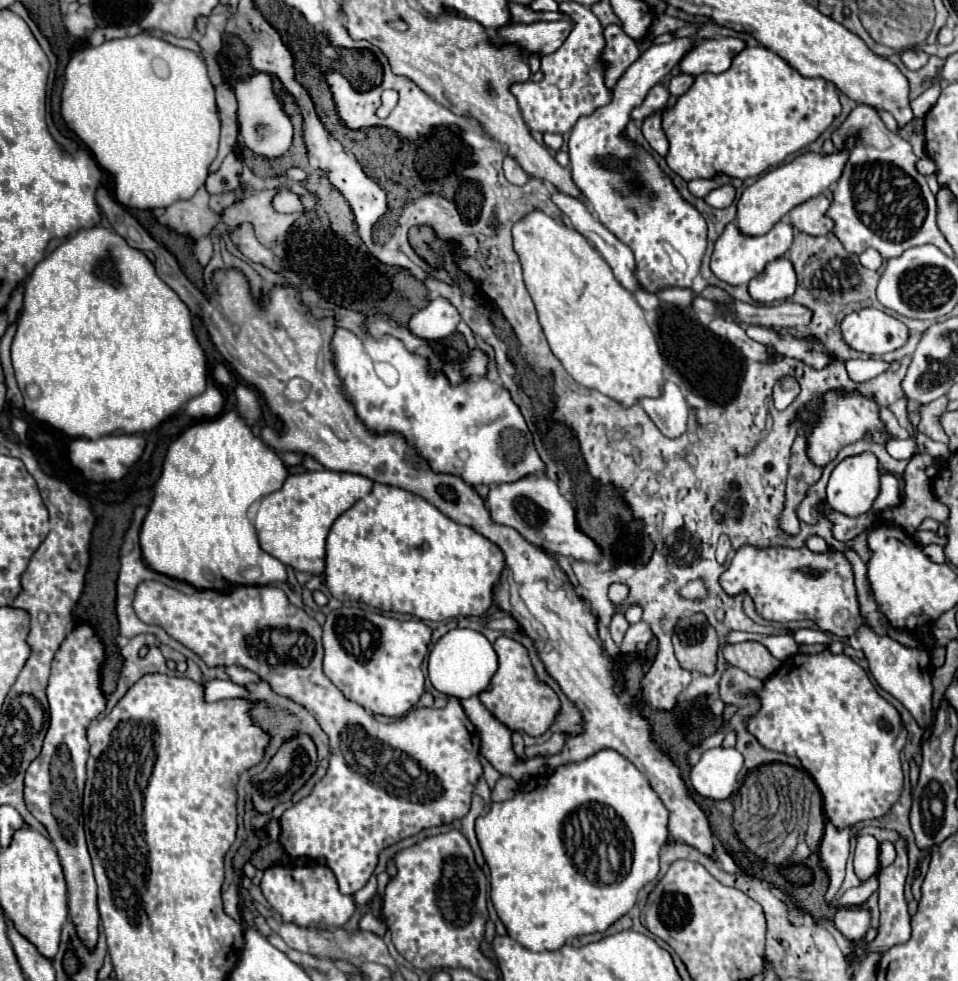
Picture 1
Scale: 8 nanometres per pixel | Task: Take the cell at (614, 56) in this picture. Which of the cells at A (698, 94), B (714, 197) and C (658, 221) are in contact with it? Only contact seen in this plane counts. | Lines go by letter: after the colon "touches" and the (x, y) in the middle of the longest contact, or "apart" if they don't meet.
A: apart
B: apart
C: touches (626, 70)

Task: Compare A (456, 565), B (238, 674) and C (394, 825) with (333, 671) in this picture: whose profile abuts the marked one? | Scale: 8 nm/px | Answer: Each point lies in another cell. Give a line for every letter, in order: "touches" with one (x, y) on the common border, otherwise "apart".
A: touches (373, 608)
B: apart
C: touches (345, 696)

